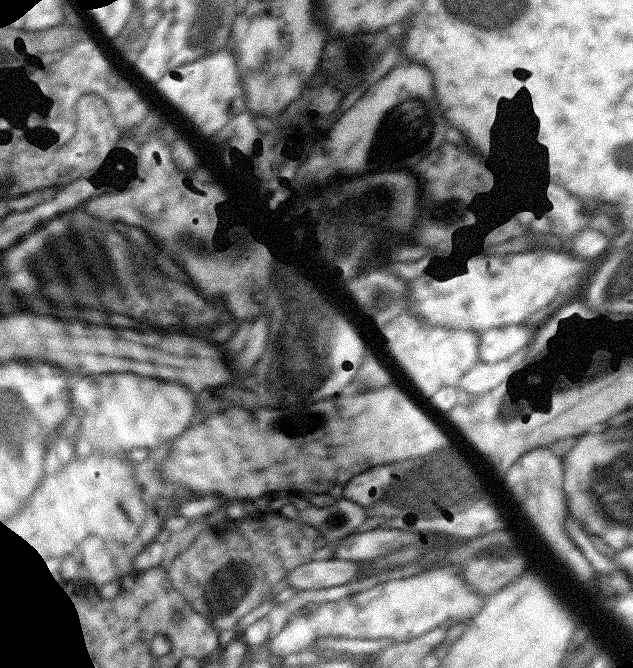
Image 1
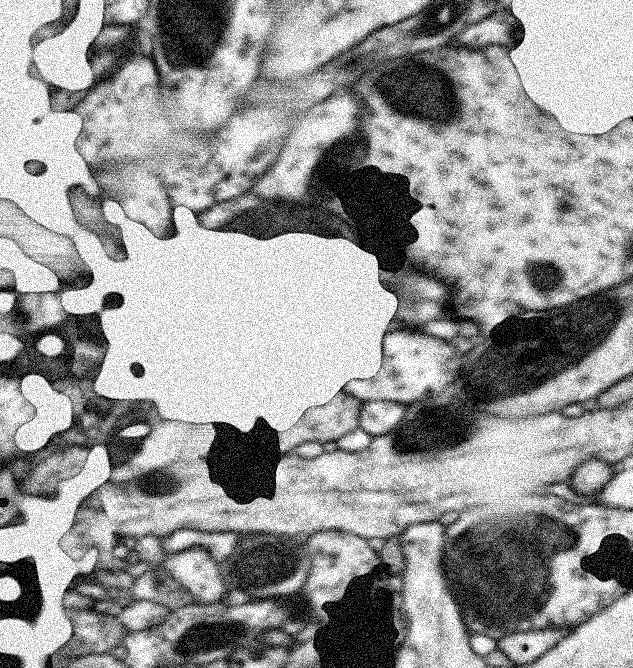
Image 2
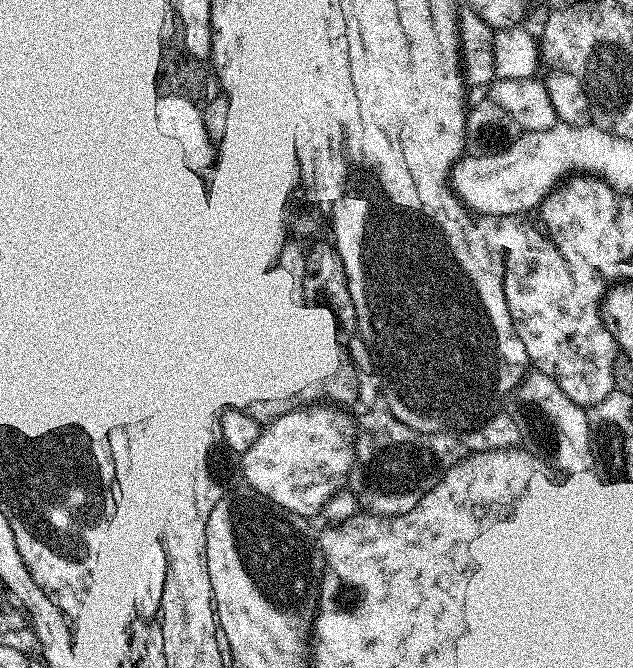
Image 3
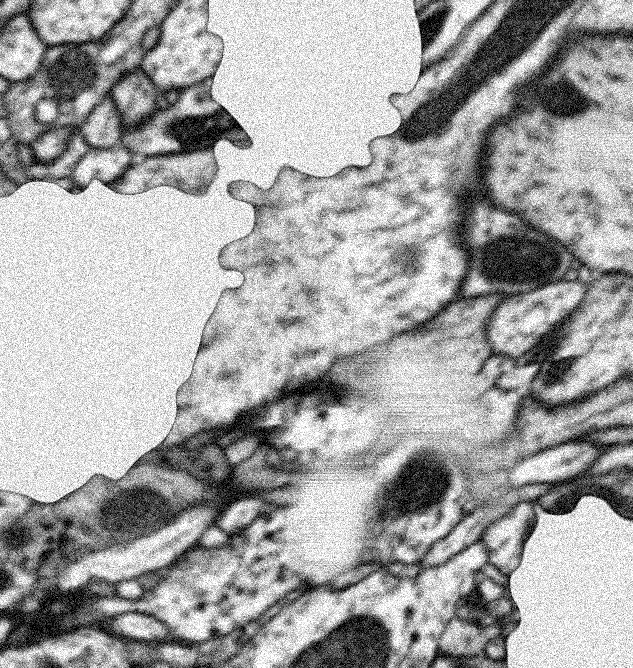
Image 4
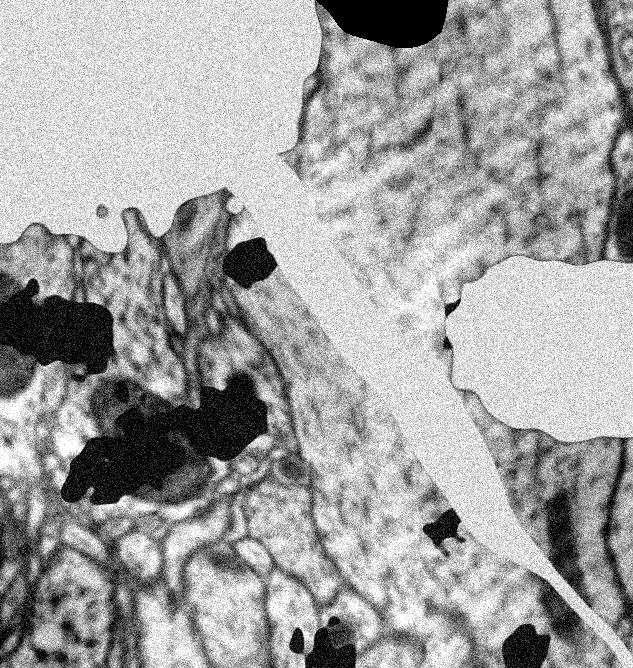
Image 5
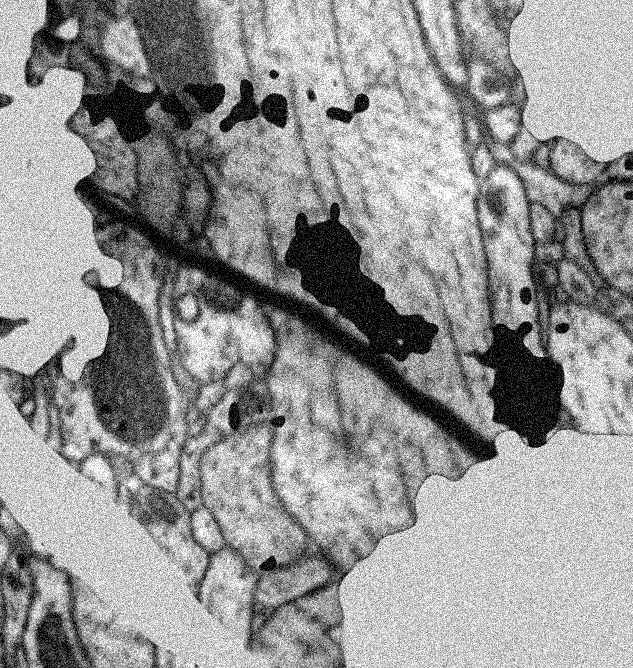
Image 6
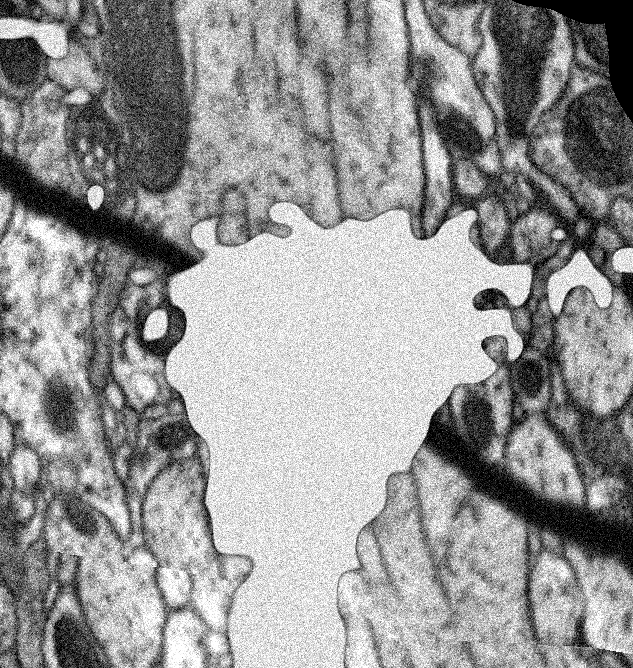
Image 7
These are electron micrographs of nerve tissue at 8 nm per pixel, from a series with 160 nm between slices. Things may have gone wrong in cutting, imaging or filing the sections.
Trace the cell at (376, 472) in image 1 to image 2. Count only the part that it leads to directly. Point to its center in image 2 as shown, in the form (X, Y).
(193, 569)

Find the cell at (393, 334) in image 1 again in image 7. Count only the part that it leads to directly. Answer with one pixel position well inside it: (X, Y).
(174, 521)

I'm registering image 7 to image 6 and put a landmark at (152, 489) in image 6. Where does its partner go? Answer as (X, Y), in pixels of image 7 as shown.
(85, 514)

